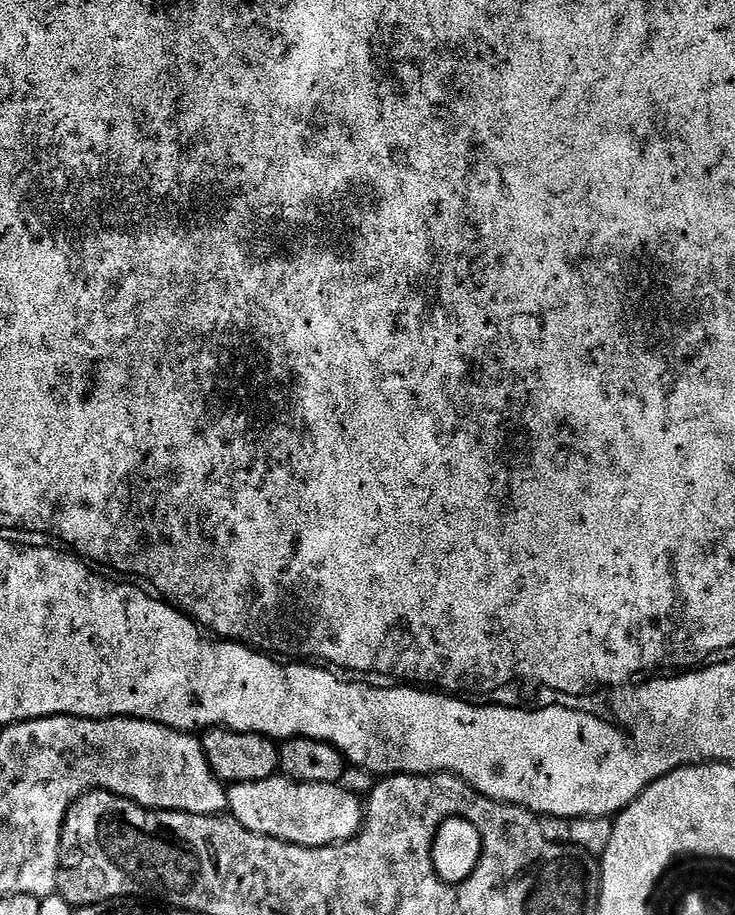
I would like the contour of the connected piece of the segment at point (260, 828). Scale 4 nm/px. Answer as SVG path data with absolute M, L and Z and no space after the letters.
M283 774L262 782L234 784L228 788L228 808L233 820L254 834L285 840L303 848L324 848L360 833L364 824L365 805L340 784L323 784L289 780Z

